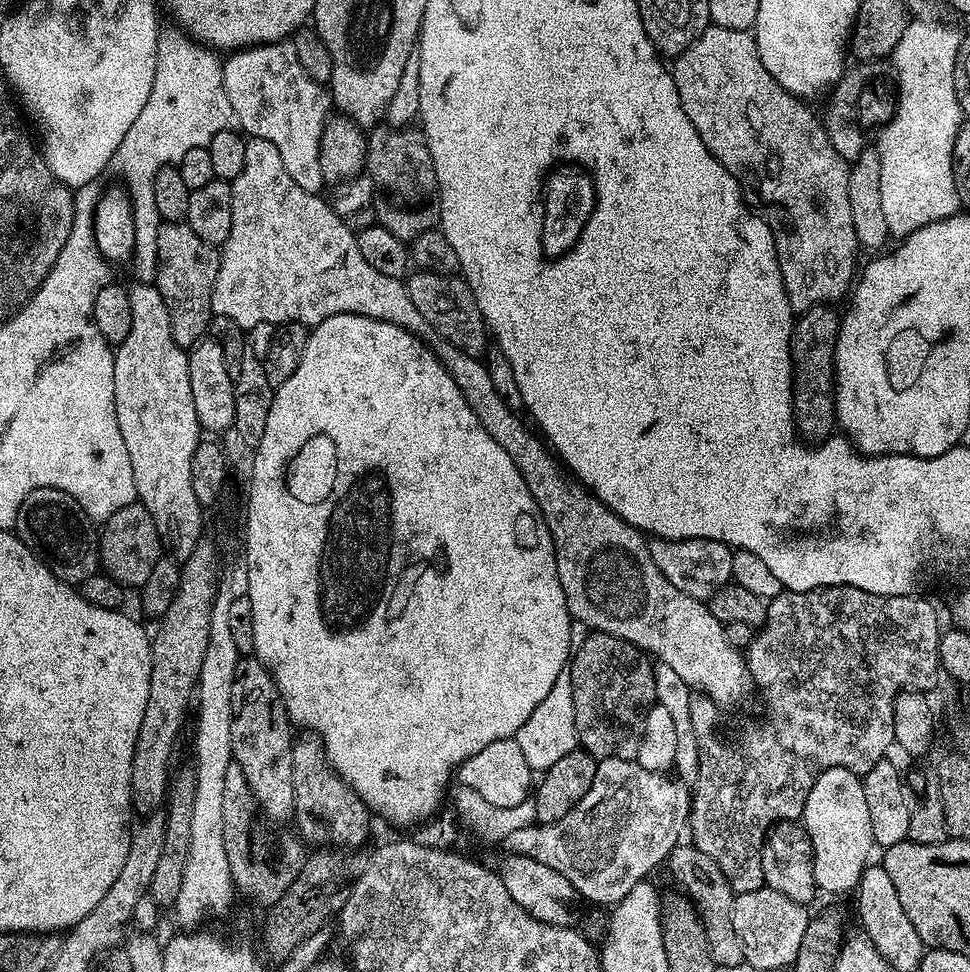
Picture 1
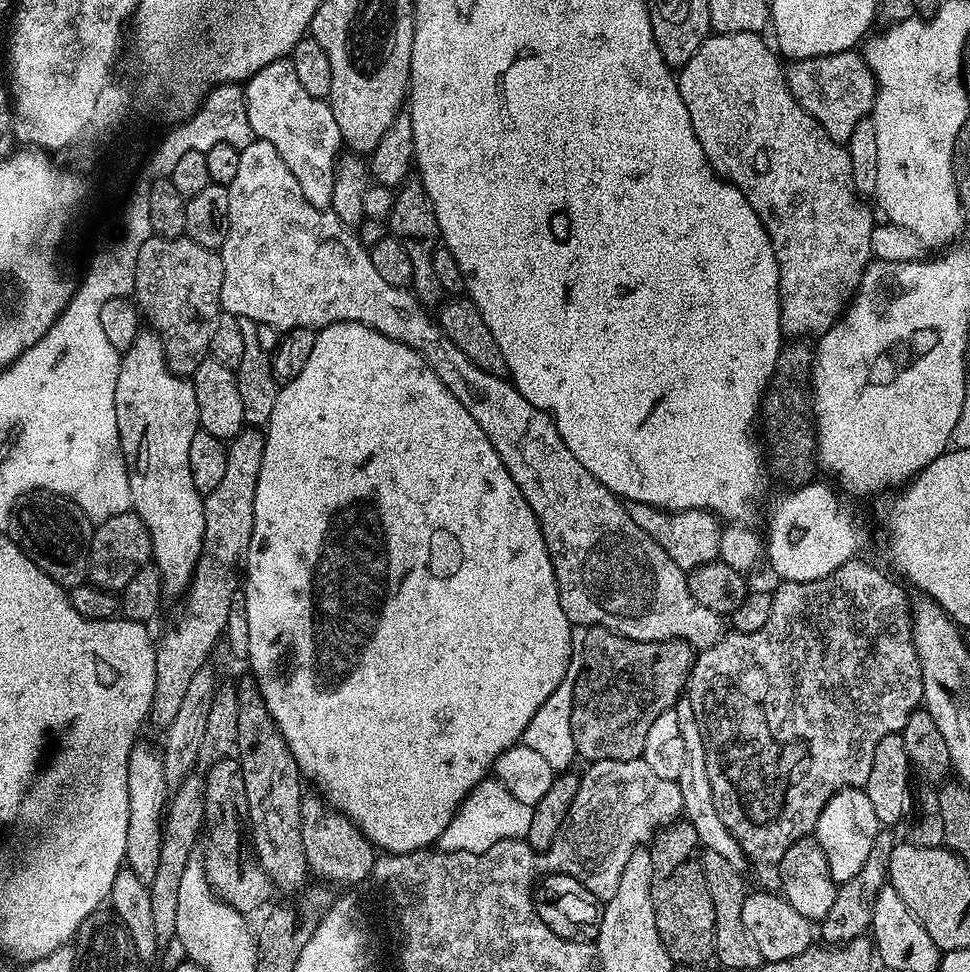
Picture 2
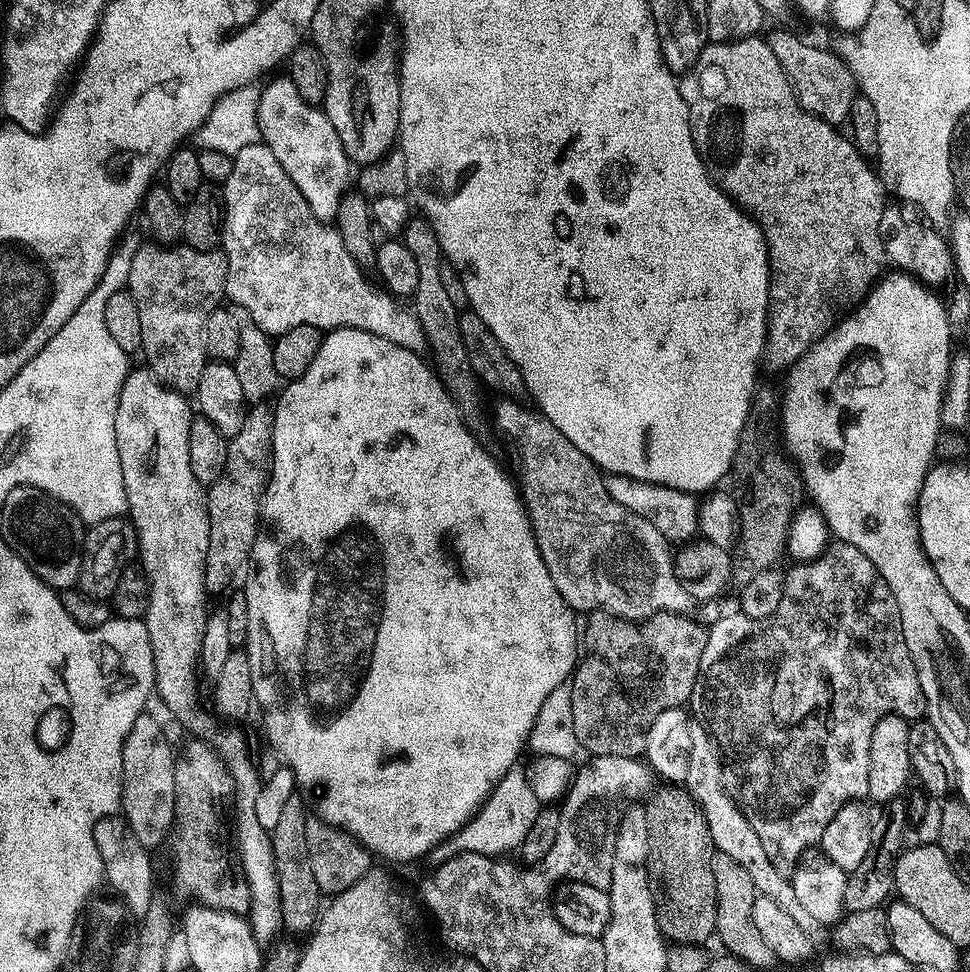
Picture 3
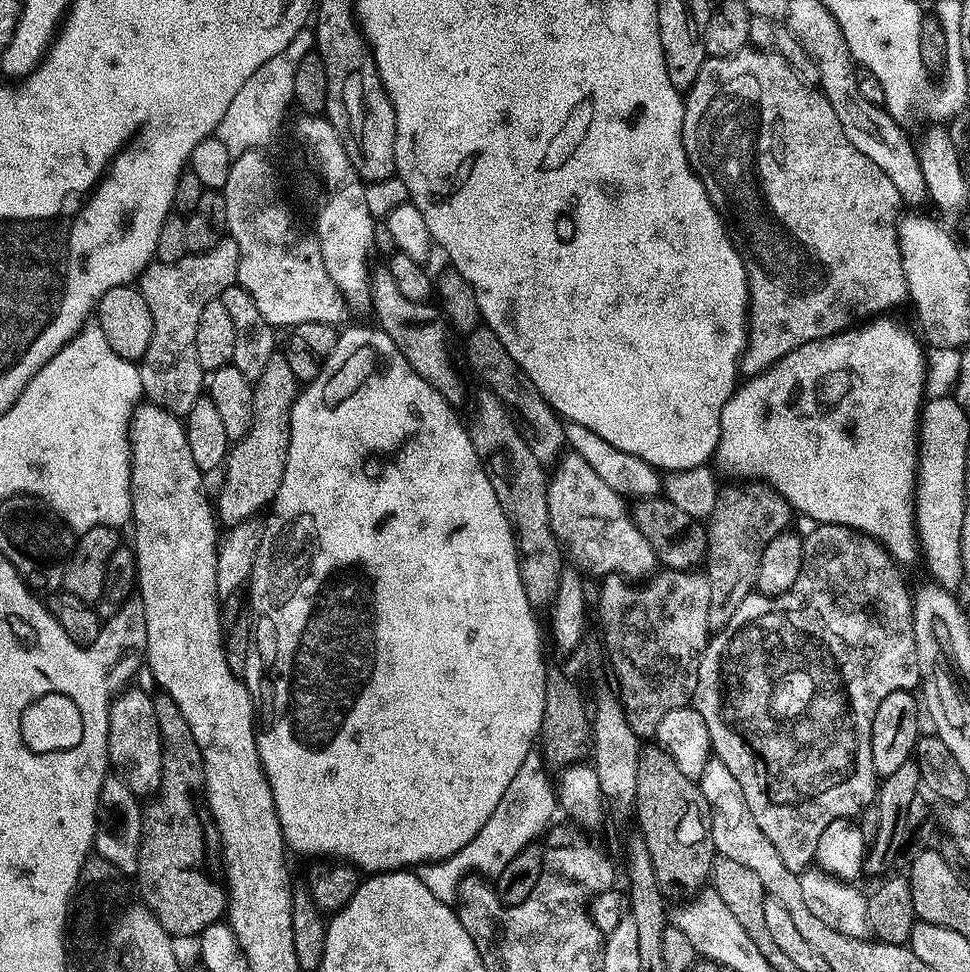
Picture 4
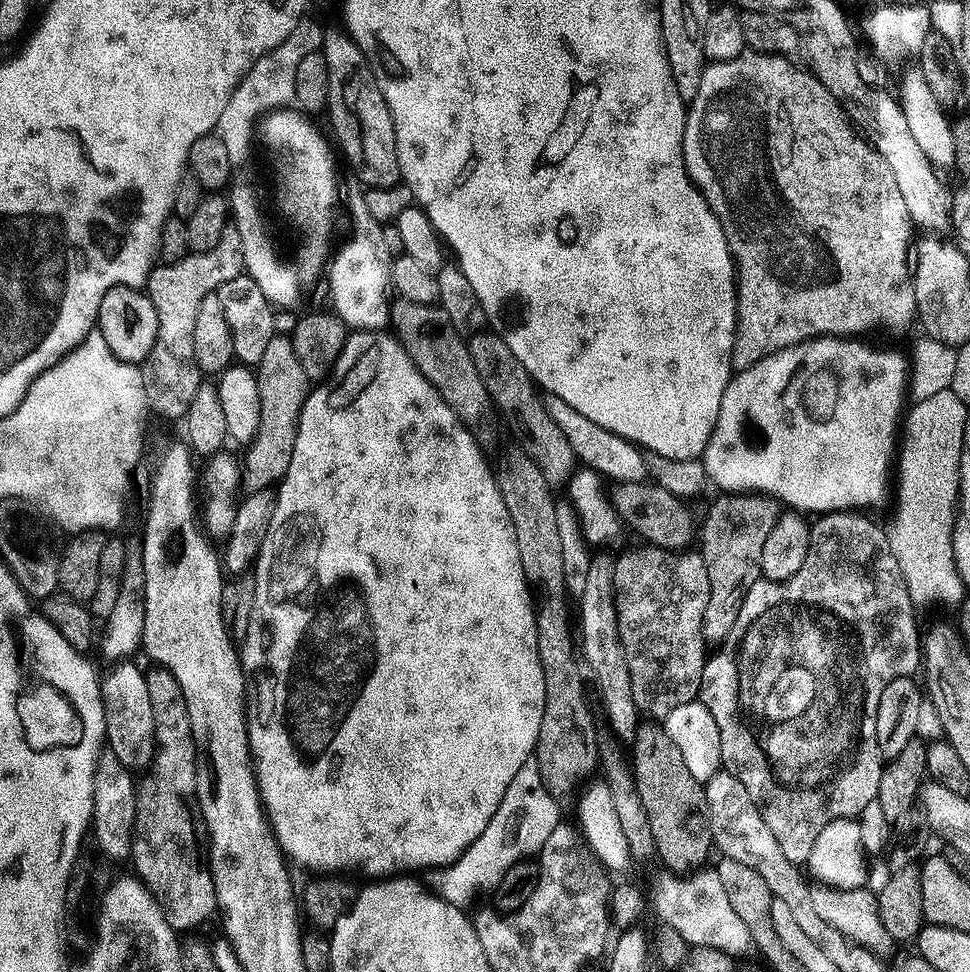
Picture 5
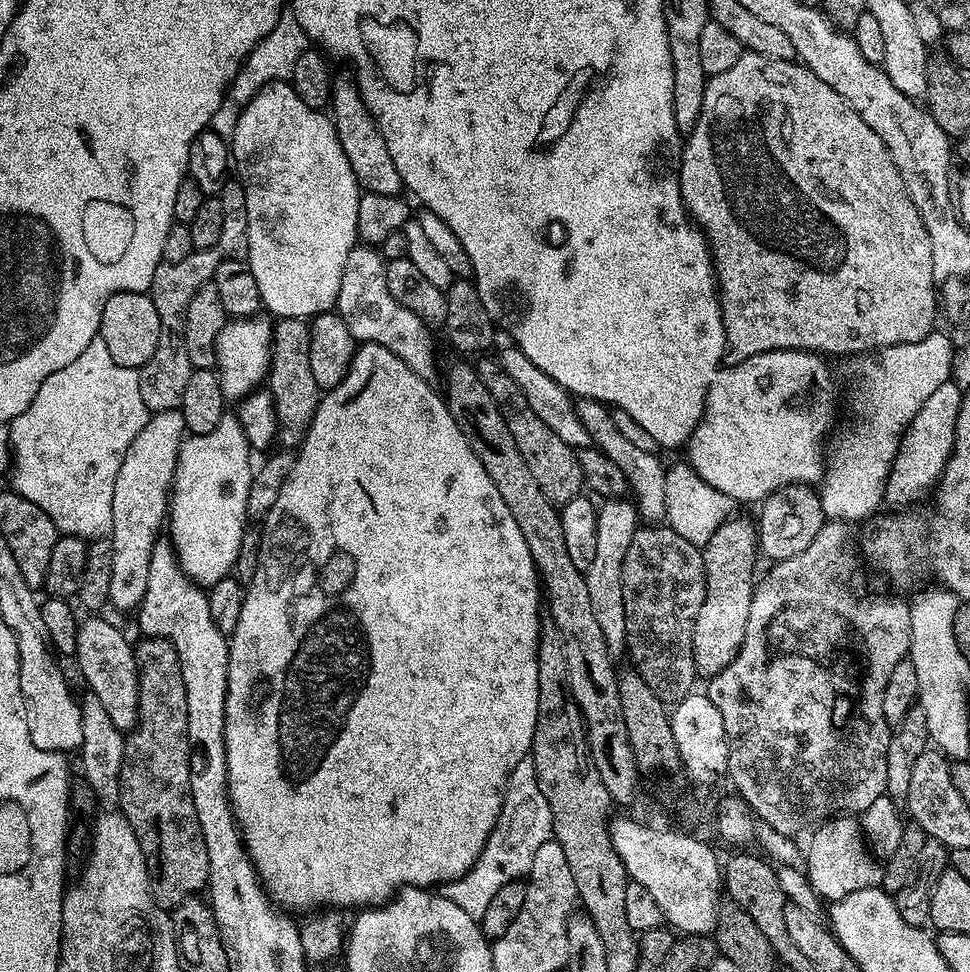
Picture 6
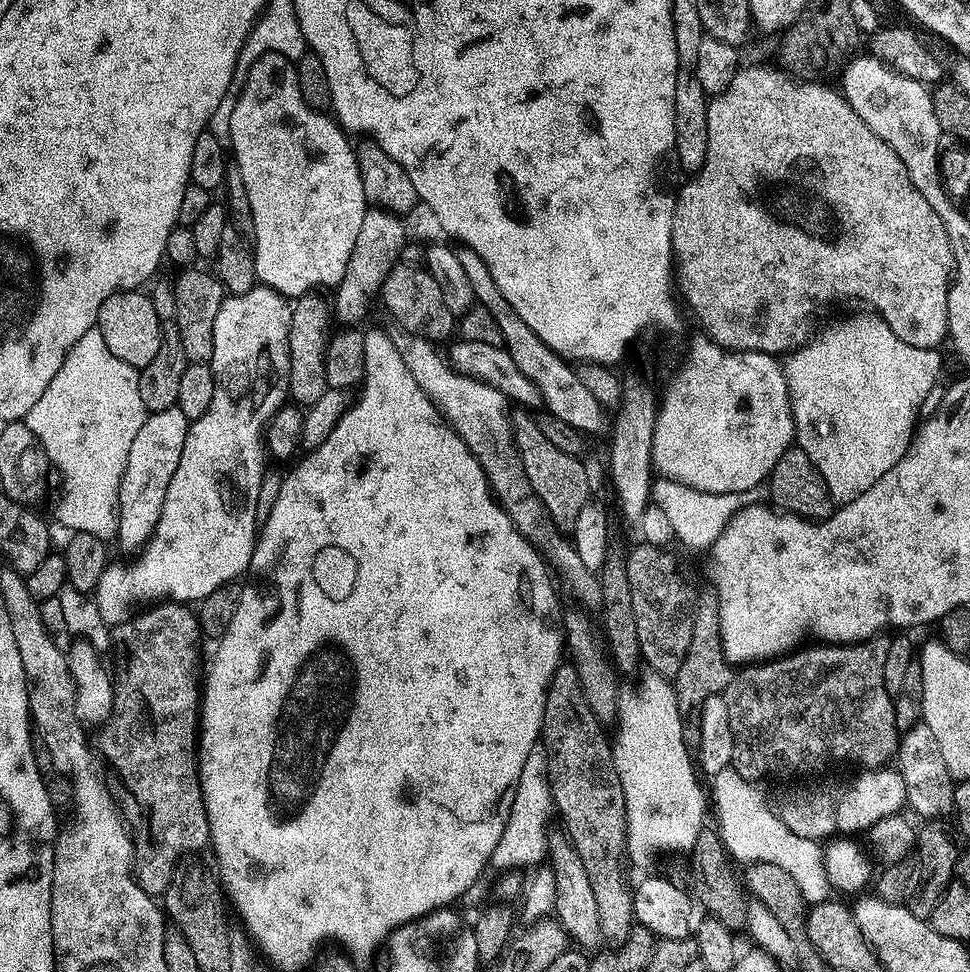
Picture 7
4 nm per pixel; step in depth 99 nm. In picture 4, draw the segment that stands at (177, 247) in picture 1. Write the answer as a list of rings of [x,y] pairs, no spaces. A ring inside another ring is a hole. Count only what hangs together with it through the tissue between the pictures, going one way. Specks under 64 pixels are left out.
[[[225,238],[219,240],[210,251],[183,256],[173,264],[156,260],[138,277],[138,287],[142,298],[146,298],[146,306],[150,306],[152,319],[150,346],[146,346],[146,354],[138,362],[138,388],[151,403],[181,418],[187,416],[190,406],[198,402],[206,388],[206,369],[198,362],[198,321],[202,319],[202,310],[206,310],[208,303],[218,300],[230,285],[236,283],[239,257],[238,246],[231,238]]]

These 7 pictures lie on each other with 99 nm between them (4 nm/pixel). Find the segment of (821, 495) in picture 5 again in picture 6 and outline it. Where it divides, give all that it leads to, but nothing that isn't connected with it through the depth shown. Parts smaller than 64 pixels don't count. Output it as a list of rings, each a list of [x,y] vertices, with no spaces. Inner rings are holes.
[[[791,348],[790,350],[774,350],[773,352],[763,352],[753,356],[745,356],[737,359],[736,364],[721,367],[716,377],[710,382],[708,387],[708,397],[704,403],[704,413],[694,430],[694,434],[689,438],[686,445],[687,463],[690,464],[706,483],[716,490],[726,494],[735,502],[741,500],[756,500],[762,502],[774,490],[785,488],[791,484],[815,485],[823,481],[824,466],[826,463],[826,441],[829,439],[828,427],[832,424],[832,419],[836,416],[836,380],[832,377],[832,368],[827,364],[829,361],[818,352],[799,352]]]

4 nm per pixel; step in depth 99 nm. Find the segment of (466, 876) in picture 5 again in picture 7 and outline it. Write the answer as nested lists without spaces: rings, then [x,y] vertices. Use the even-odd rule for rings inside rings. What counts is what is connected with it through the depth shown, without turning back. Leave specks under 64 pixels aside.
[[[538,746],[530,750],[525,764],[522,765],[522,778],[518,778],[518,790],[514,790],[510,818],[506,822],[506,830],[502,830],[502,838],[498,838],[498,846],[494,846],[491,867],[497,868],[500,874],[516,870],[512,868],[535,869],[548,855],[548,819],[553,819],[553,816],[552,795],[548,785],[548,763],[543,747]]]

